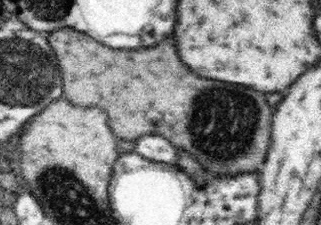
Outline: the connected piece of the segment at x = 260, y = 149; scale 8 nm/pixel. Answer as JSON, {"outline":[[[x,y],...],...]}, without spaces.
{"outline":[[[69,27],[51,31],[47,38],[52,44],[51,48],[58,54],[64,94],[68,102],[74,102],[74,106],[102,106],[102,110],[110,116],[110,126],[118,138],[134,142],[142,136],[162,136],[172,146],[192,156],[206,171],[225,175],[226,178],[234,178],[238,174],[254,174],[258,170],[258,164],[264,162],[270,146],[272,124],[272,110],[266,104],[264,94],[238,84],[198,78],[178,58],[178,50],[174,50],[174,38],[168,38],[156,48],[134,52],[112,50]]]}

